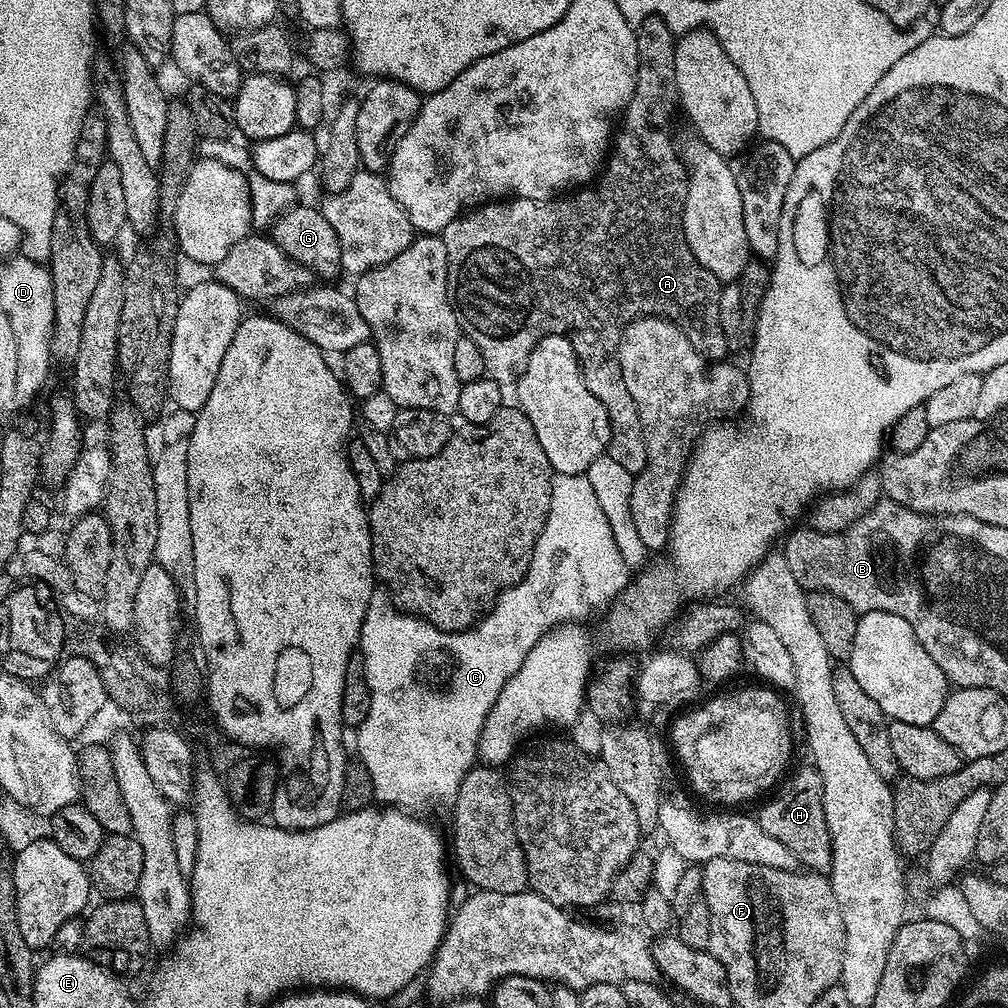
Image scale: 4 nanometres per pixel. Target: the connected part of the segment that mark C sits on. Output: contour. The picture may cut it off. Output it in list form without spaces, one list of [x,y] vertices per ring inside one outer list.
[[[556,474],[552,477],[552,489],[550,490],[550,510],[546,518],[546,526],[538,538],[538,542],[532,551],[532,561],[528,567],[528,572],[520,579],[519,584],[513,588],[508,588],[500,593],[496,603],[476,621],[472,627],[464,632],[440,632],[430,622],[421,620],[418,616],[410,616],[400,611],[396,607],[391,595],[384,590],[373,591],[370,598],[370,606],[366,606],[366,618],[362,622],[360,631],[360,643],[358,645],[359,655],[364,657],[364,669],[366,670],[366,680],[372,691],[370,698],[370,714],[366,714],[366,722],[362,722],[360,728],[355,729],[356,748],[360,751],[358,756],[359,763],[370,770],[370,778],[374,778],[374,794],[376,800],[381,805],[391,806],[413,814],[423,813],[423,808],[431,806],[435,800],[440,800],[443,796],[448,798],[455,797],[458,786],[466,773],[474,767],[478,760],[480,751],[480,735],[482,726],[490,714],[490,710],[496,705],[497,698],[500,697],[502,686],[515,672],[526,662],[530,650],[538,641],[551,632],[552,629],[560,627],[561,624],[571,624],[573,622],[588,622],[595,612],[603,613],[617,598],[623,596],[624,589],[630,583],[630,569],[627,562],[622,558],[618,550],[618,542],[610,528],[610,522],[606,520],[606,514],[602,512],[602,505],[598,502],[597,495],[594,494],[594,486],[590,486],[587,475],[584,474]]]

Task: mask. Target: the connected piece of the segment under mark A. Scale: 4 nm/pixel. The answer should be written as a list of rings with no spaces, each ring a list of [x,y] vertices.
[[[648,16],[636,28],[636,41],[638,42],[638,74],[634,94],[630,98],[628,107],[622,113],[624,125],[619,125],[614,136],[614,147],[606,161],[606,167],[602,175],[591,186],[583,190],[573,191],[563,198],[551,200],[521,200],[509,199],[507,202],[488,202],[483,206],[477,206],[451,220],[442,233],[442,239],[446,246],[446,258],[448,259],[448,287],[450,299],[455,307],[457,317],[462,325],[463,335],[469,336],[474,342],[478,342],[478,350],[482,350],[482,362],[489,380],[498,382],[501,386],[515,385],[520,376],[526,370],[526,362],[530,354],[536,348],[536,343],[547,336],[567,336],[571,342],[576,358],[580,362],[580,373],[584,376],[586,386],[602,406],[606,406],[606,414],[610,422],[610,438],[608,439],[607,455],[619,462],[627,472],[633,474],[642,471],[648,464],[648,455],[644,445],[644,431],[638,418],[638,406],[634,398],[630,398],[630,390],[626,390],[626,382],[622,378],[622,366],[618,362],[618,350],[620,339],[631,320],[637,320],[640,316],[662,316],[666,320],[672,320],[690,338],[694,350],[709,362],[720,362],[730,347],[728,335],[720,321],[720,290],[722,282],[690,250],[684,233],[684,203],[688,186],[686,183],[686,164],[683,159],[672,149],[672,136],[668,131],[672,128],[672,111],[677,111],[678,97],[676,87],[673,84],[672,59],[675,56],[677,37],[668,29],[666,22],[662,22],[656,16]]]

